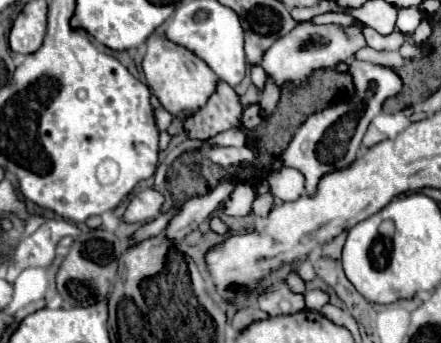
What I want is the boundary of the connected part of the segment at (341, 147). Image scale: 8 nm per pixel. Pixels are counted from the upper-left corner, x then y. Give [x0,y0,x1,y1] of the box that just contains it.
[283,61,401,195]

